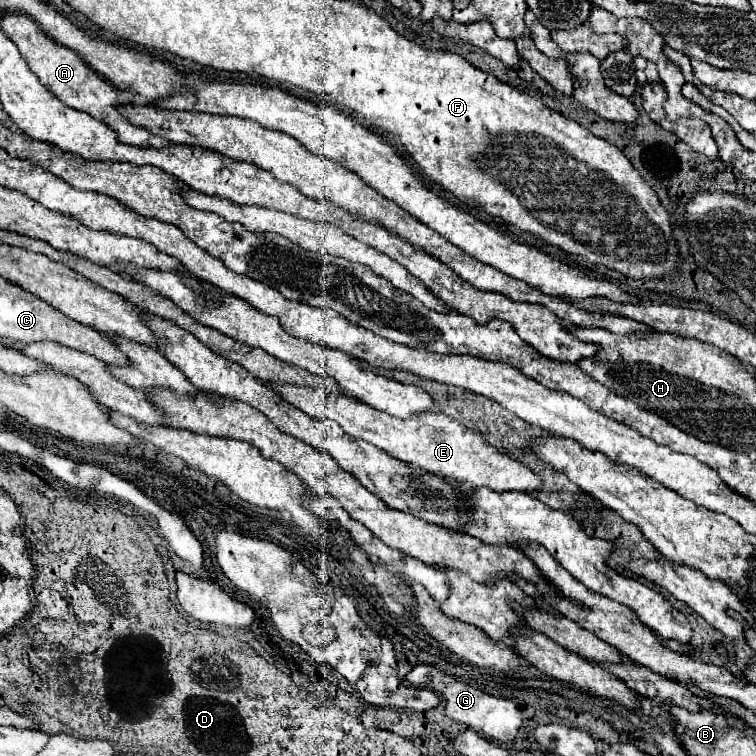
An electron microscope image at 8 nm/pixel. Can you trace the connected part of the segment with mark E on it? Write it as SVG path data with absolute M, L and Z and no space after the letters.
M271 384L271 386L273 390L281 392L281 396L289 404L297 406L305 414L313 418L335 420L351 438L365 440L385 450L389 456L419 466L427 472L469 484L473 488L487 486L493 488L495 492L507 492L507 490L537 492L537 488L541 486L541 478L531 468L527 468L519 460L513 460L509 454L497 452L497 448L493 448L479 432L465 428L461 422L445 414L421 414L413 420L401 420L361 404L361 400L353 396L331 394L325 388L305 388L291 384Z

